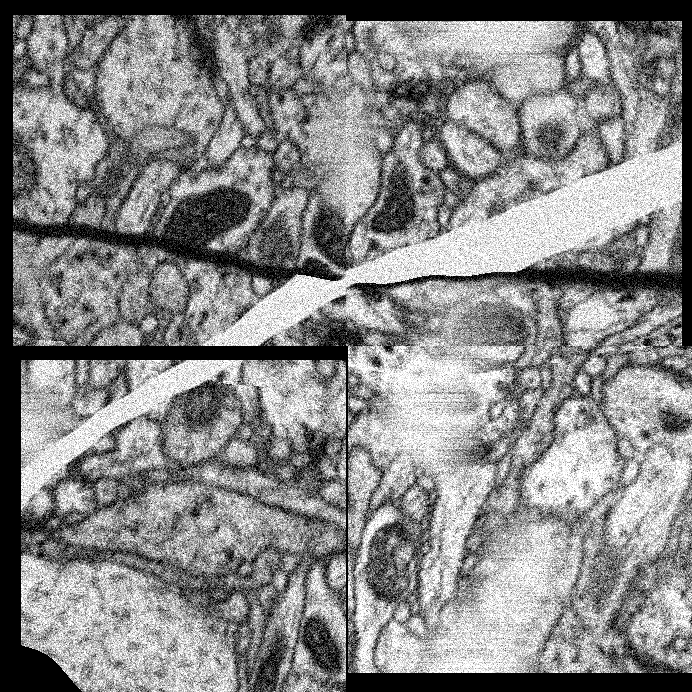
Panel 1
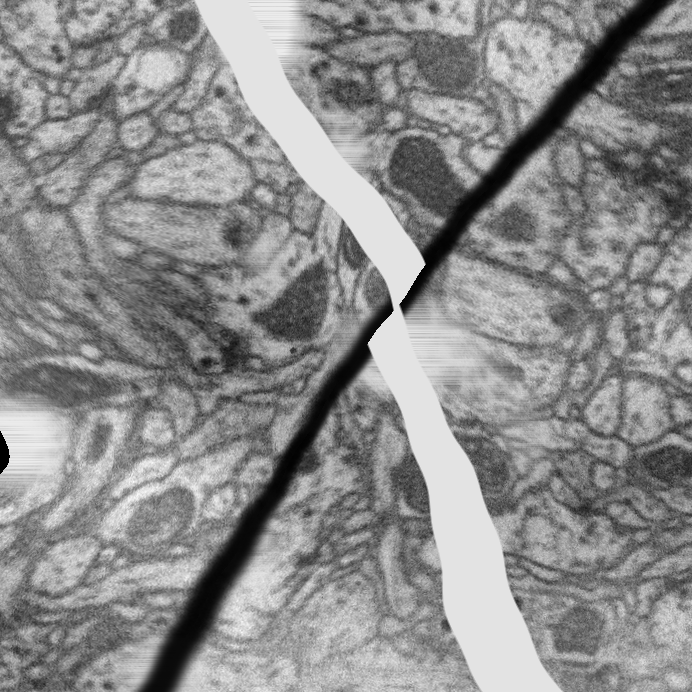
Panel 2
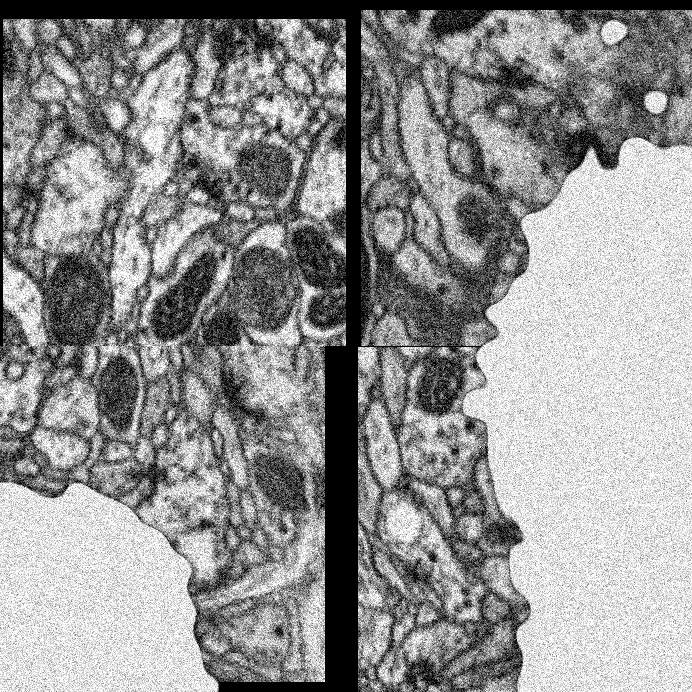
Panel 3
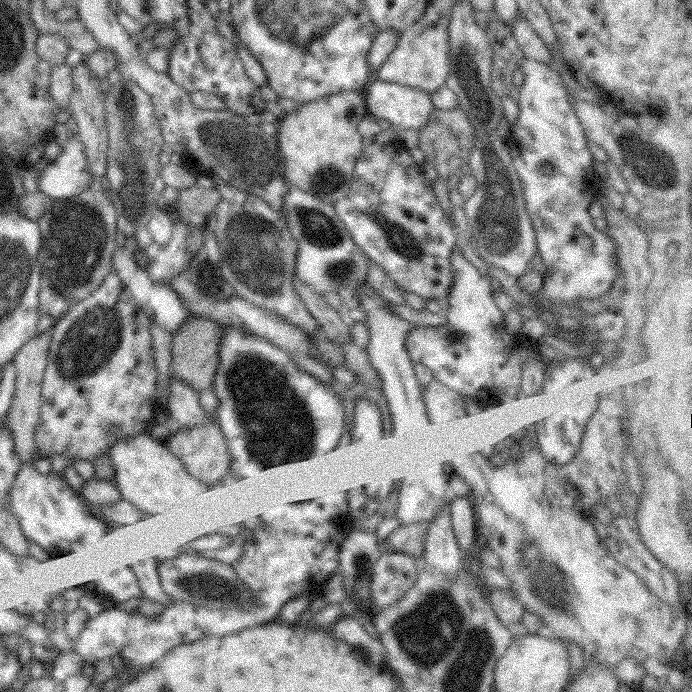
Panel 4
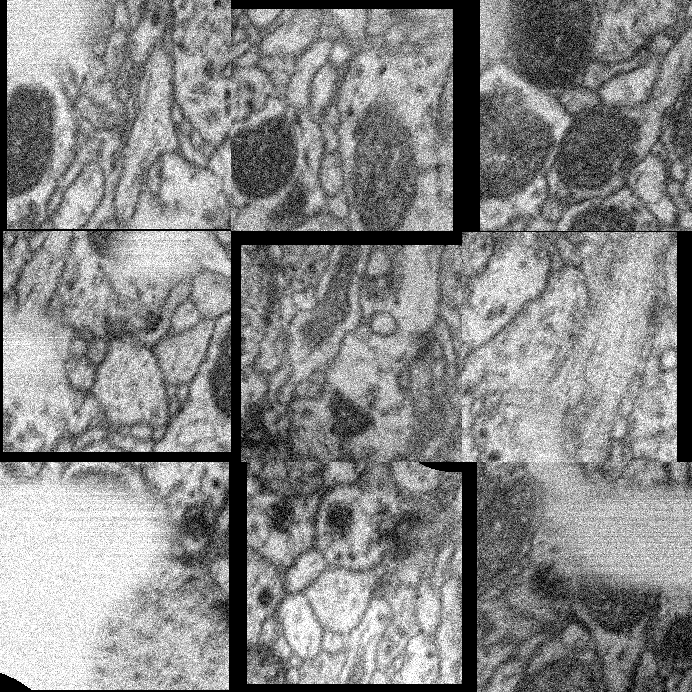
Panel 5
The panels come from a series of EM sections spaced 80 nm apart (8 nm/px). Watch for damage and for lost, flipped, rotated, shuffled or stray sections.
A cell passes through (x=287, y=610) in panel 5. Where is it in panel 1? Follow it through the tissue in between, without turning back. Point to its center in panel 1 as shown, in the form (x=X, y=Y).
(x=473, y=155)

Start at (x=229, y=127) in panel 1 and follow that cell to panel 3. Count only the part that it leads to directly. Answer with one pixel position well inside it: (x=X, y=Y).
(x=174, y=236)

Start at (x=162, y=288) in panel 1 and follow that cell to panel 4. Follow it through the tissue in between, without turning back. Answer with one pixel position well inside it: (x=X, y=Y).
(x=195, y=352)

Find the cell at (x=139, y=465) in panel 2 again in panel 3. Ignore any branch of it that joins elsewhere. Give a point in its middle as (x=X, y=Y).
(x=427, y=228)

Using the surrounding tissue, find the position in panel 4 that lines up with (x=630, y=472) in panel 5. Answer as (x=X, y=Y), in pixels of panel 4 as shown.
(x=203, y=69)

